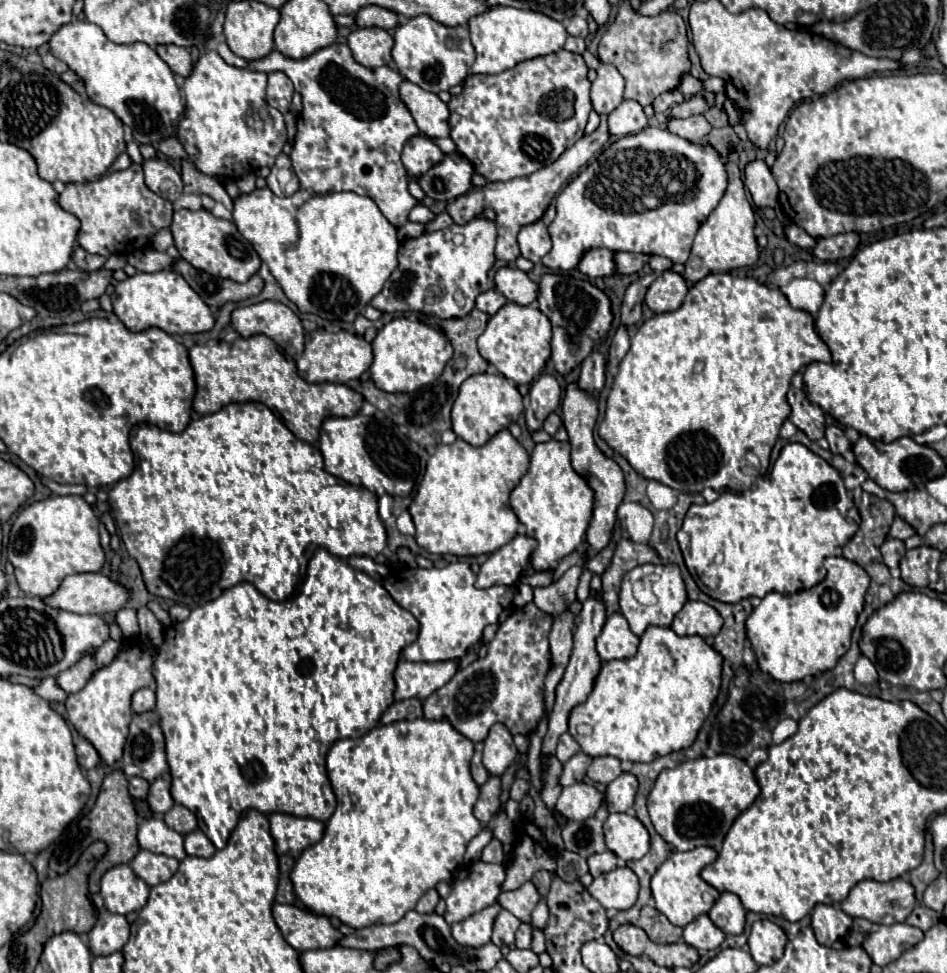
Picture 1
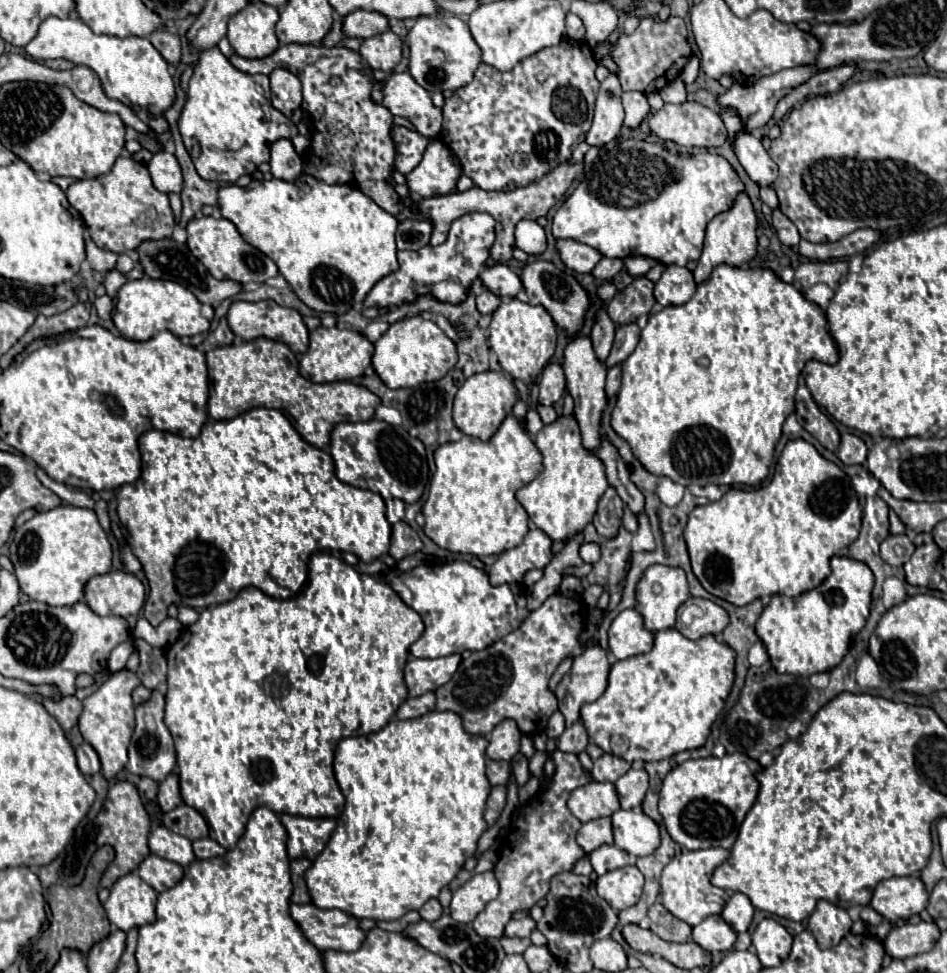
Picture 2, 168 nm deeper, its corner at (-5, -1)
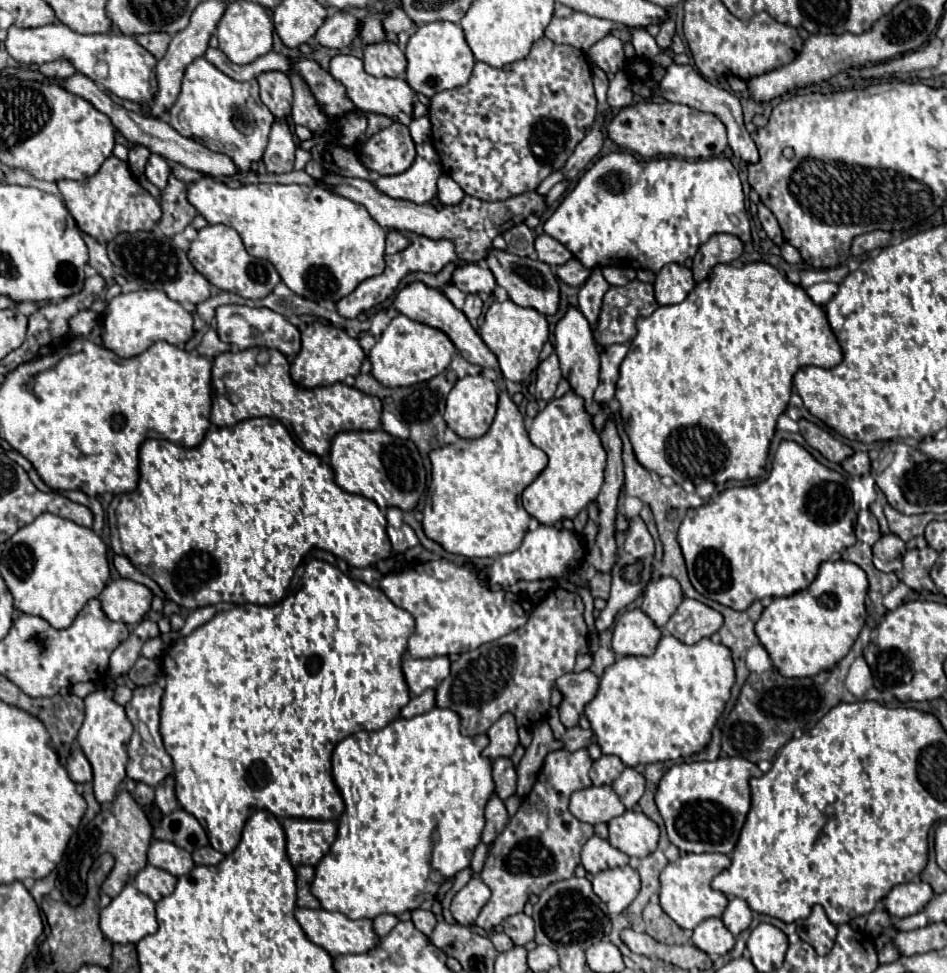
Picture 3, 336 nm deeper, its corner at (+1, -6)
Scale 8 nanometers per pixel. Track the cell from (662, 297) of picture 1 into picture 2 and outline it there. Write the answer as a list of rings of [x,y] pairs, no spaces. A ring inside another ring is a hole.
[[[667,266],[655,284],[655,300],[661,306],[681,306],[695,294],[693,274],[681,266]]]

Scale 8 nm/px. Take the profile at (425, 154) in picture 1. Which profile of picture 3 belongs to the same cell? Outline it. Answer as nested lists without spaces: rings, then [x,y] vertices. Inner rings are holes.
[[[393,123],[359,145],[359,161],[379,175],[399,175],[411,167],[413,159],[415,143],[403,123]]]

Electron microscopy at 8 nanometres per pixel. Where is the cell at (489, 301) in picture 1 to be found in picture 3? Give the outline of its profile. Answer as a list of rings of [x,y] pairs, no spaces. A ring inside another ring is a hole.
[[[467,295],[465,305],[463,305],[463,313],[469,319],[477,319],[481,315],[481,307],[483,307],[483,301],[481,301],[479,295]]]

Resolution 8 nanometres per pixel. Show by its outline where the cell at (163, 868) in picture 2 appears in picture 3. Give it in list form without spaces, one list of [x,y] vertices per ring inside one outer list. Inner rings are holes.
[[[147,865],[143,871],[139,871],[139,875],[135,877],[135,887],[145,893],[149,899],[153,899],[155,903],[167,895],[171,895],[171,891],[175,889],[177,877],[173,877],[171,873],[157,869],[153,865]]]

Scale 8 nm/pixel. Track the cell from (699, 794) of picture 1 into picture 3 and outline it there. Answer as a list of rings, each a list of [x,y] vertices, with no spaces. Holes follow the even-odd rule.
[[[723,757],[715,761],[697,761],[697,763],[679,763],[673,765],[663,779],[659,781],[655,803],[659,807],[659,813],[665,821],[669,841],[681,849],[681,853],[723,853],[729,855],[739,839],[739,833],[743,829],[745,817],[751,807],[751,791],[749,791],[749,779],[755,775],[763,775],[755,763],[747,763],[743,757]]]

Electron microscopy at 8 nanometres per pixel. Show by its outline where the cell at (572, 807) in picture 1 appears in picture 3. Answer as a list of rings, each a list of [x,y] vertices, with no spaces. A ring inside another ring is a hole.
[[[601,785],[601,787],[587,787],[581,791],[575,791],[571,795],[569,811],[579,821],[597,825],[597,823],[607,823],[613,817],[623,815],[627,809],[619,801],[611,785]]]

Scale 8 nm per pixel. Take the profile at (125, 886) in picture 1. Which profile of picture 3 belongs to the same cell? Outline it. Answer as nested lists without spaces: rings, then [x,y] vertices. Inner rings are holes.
[[[131,883],[101,911],[101,931],[111,943],[139,943],[157,931],[155,903]]]

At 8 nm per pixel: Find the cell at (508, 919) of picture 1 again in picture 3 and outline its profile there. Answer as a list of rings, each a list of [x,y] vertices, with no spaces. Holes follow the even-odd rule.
[[[515,913],[511,917],[507,917],[501,923],[503,931],[513,939],[515,945],[525,945],[527,941],[533,941],[535,937],[535,927],[533,927],[533,919],[527,917],[525,913]]]

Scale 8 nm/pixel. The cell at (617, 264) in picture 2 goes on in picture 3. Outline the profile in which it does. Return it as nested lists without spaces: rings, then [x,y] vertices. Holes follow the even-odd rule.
[[[569,259],[565,265],[559,265],[555,269],[555,273],[563,283],[567,283],[571,287],[581,287],[591,271],[585,269],[577,259]]]

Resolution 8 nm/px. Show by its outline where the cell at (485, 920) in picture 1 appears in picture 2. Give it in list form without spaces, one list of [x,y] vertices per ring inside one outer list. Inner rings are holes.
[[[555,750],[553,760],[557,766],[553,780],[543,786],[529,804],[521,808],[509,832],[507,844],[501,850],[499,862],[495,864],[495,878],[499,880],[501,894],[489,902],[489,906],[485,906],[485,910],[471,924],[483,938],[501,938],[505,924],[515,912],[527,912],[539,900],[543,900],[549,892],[549,880],[559,872],[571,870],[575,860],[585,856],[581,846],[575,842],[575,834],[581,828],[581,822],[567,808],[567,798],[571,790],[587,784],[591,776],[583,772],[575,754]]]

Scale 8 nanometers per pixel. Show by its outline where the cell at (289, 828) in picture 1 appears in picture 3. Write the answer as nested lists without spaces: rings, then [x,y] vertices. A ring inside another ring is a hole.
[[[285,819],[283,827],[287,835],[287,853],[295,867],[315,867],[327,855],[337,837],[337,821]]]

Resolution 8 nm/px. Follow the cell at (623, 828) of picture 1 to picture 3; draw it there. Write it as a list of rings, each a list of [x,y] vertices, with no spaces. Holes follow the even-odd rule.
[[[625,811],[609,821],[609,843],[629,857],[647,857],[657,849],[659,827],[641,811]]]

